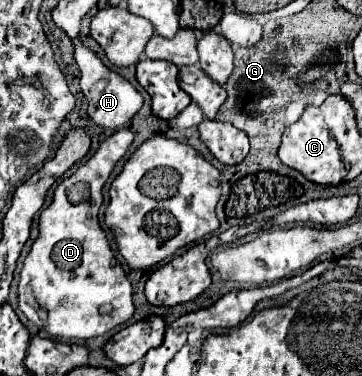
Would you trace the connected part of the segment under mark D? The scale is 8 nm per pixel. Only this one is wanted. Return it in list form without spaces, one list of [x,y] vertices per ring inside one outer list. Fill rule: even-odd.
[[[126,128],[108,136],[88,162],[80,164],[70,178],[58,184],[52,204],[40,214],[40,236],[20,270],[18,306],[30,322],[44,328],[50,336],[88,340],[128,322],[134,314],[132,286],[122,266],[114,260],[108,238],[98,224],[102,188],[132,140],[134,134]],[[76,186],[84,186],[84,200],[72,204],[68,190]]]

